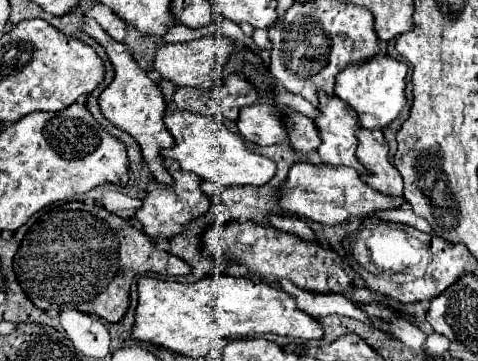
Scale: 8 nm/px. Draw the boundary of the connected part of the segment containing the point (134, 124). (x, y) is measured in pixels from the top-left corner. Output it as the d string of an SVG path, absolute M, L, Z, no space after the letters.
M85 18L85 24L83 24L83 30L93 36L107 52L107 56L111 58L113 62L113 68L115 68L115 78L113 82L101 92L99 96L99 106L101 106L101 112L103 116L115 124L117 128L125 130L127 134L131 134L135 138L135 142L141 146L141 152L143 152L143 160L145 164L149 166L153 178L159 182L159 184L171 184L173 178L169 176L169 172L165 170L163 166L163 160L161 160L161 150L163 148L173 148L175 142L171 138L171 132L165 128L163 124L163 116L165 116L165 96L161 92L161 88L157 86L157 82L145 72L139 68L139 64L133 60L133 54L129 50L127 44L123 42L117 42L113 40L93 18Z

